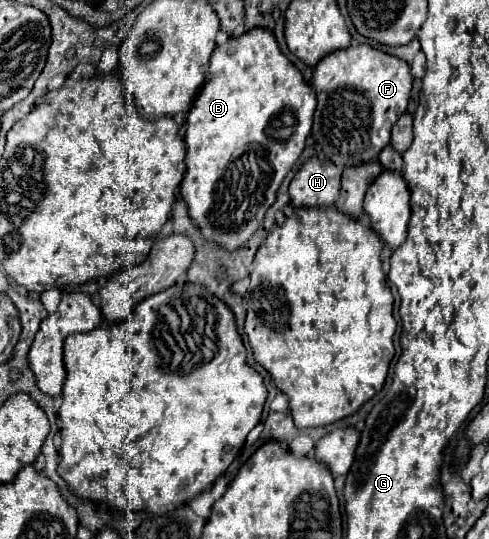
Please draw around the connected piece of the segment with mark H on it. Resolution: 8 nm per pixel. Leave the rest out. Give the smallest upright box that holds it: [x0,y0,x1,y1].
[290,156,342,206]

